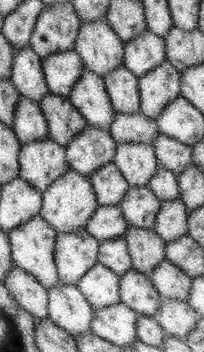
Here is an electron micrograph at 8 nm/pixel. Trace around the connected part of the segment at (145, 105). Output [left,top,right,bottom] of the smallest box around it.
[138,59,181,119]

